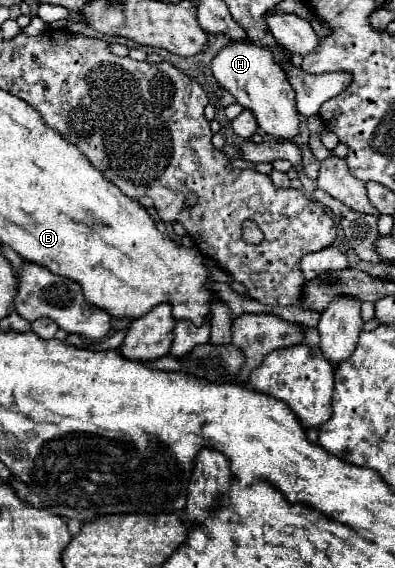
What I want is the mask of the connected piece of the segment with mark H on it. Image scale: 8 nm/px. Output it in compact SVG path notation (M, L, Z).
M251 41L229 43L225 49L217 53L217 57L211 63L211 69L219 85L227 89L237 99L239 105L243 105L255 115L257 125L267 135L291 141L299 133L299 113L297 113L295 91L291 89L283 69L273 61L273 55L267 47L259 47Z

